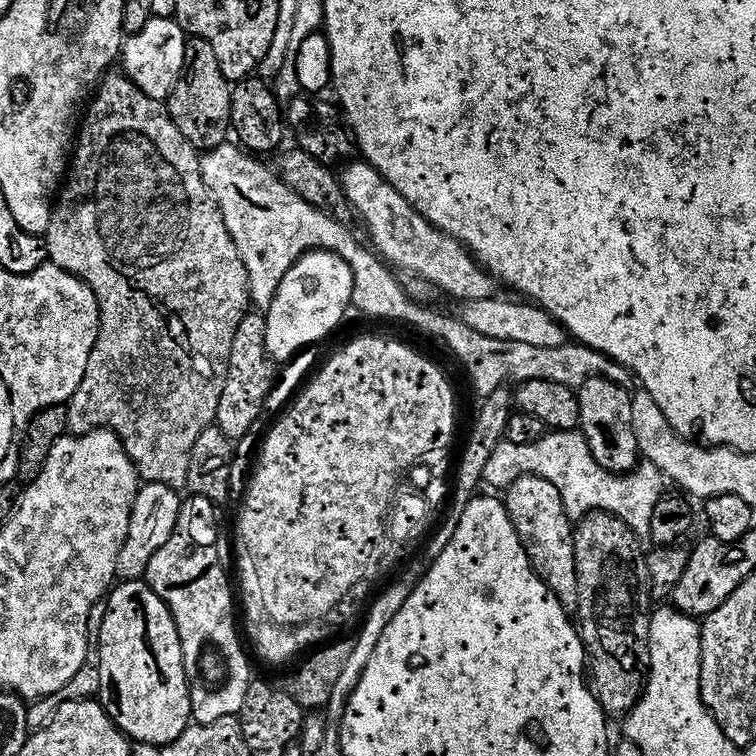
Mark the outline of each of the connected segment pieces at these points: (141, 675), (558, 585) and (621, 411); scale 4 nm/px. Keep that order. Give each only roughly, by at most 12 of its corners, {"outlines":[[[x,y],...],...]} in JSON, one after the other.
{"outlines":[[[117,583],[98,641],[99,703],[129,741],[193,719],[171,610]],[[523,476],[504,507],[534,571],[580,606],[574,521],[558,486]],[[604,376],[578,390],[580,426],[604,470],[633,472],[633,393]]]}

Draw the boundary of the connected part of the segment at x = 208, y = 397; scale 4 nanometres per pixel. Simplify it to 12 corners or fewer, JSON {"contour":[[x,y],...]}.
{"contour":[[109,71],[46,233],[68,432],[177,490],[252,304],[197,148]]}

